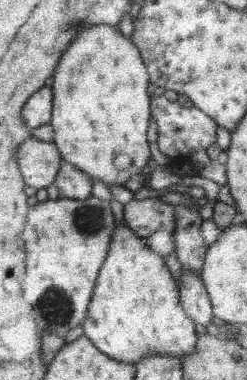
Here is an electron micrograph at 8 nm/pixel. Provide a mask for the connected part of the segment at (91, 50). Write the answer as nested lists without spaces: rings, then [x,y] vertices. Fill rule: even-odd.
[[[109,25],[81,27],[73,41],[65,47],[61,63],[57,61],[51,75],[53,97],[48,123],[54,134],[52,145],[57,148],[61,160],[85,173],[90,181],[97,179],[106,187],[123,185],[133,174],[140,175],[147,170],[147,162],[151,159],[146,135],[150,118],[150,98],[147,96],[149,83],[138,49],[118,29],[111,29]],[[119,154],[131,159],[128,169],[113,166],[112,159]]]

